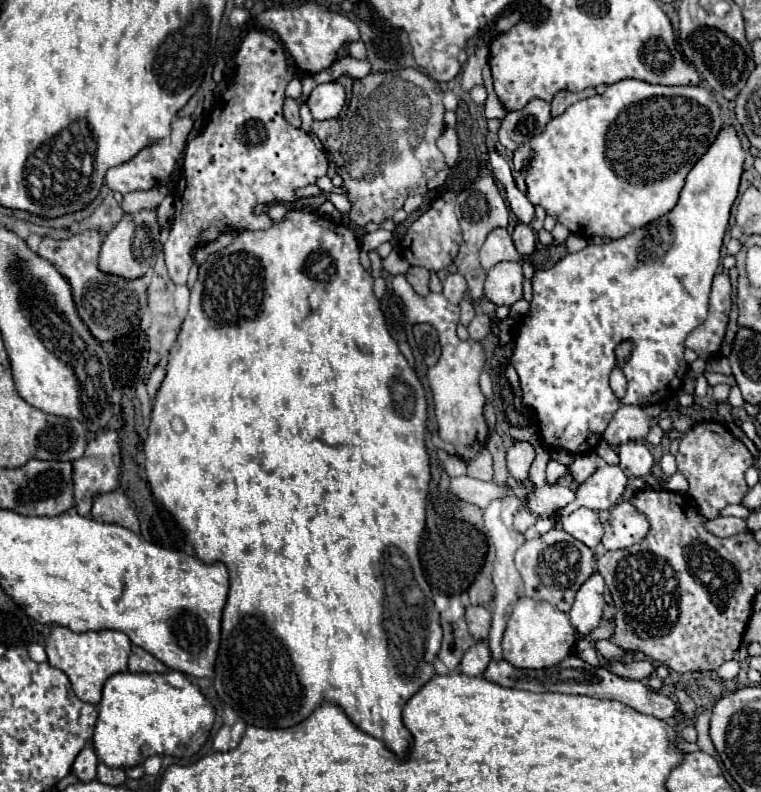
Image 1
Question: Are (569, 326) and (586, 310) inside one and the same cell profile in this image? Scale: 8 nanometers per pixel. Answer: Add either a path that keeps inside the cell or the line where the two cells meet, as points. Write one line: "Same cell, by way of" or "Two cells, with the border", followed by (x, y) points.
Same cell, by way of (577, 320)

